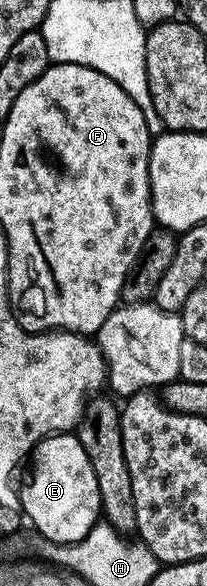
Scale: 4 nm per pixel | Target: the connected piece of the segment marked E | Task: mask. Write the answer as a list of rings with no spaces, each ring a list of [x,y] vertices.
[[[75,432],[52,433],[49,437],[42,438],[30,454],[32,461],[32,474],[24,486],[19,486],[20,508],[23,516],[37,529],[43,540],[53,541],[55,545],[73,545],[86,535],[101,520],[100,492],[98,491],[98,475],[94,475],[94,467],[90,467],[90,458],[86,450],[77,439]]]

